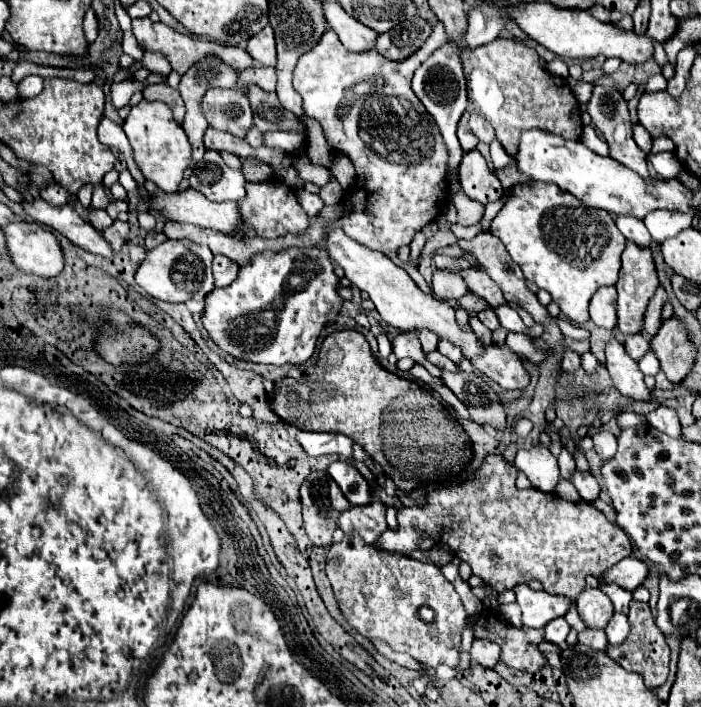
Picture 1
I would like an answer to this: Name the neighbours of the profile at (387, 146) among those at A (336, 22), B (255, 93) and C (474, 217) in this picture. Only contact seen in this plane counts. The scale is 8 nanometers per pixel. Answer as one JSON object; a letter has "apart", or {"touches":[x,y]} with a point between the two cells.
{"A":{"touches":[346,47]},"B":{"touches":[286,130]},"C":{"touches":[447,188]}}

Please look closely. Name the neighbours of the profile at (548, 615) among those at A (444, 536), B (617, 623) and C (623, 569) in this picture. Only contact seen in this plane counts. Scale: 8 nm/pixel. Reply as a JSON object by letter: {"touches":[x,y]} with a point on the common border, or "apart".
{"A":{"touches":[558,594]},"B":"apart","C":"apart"}

